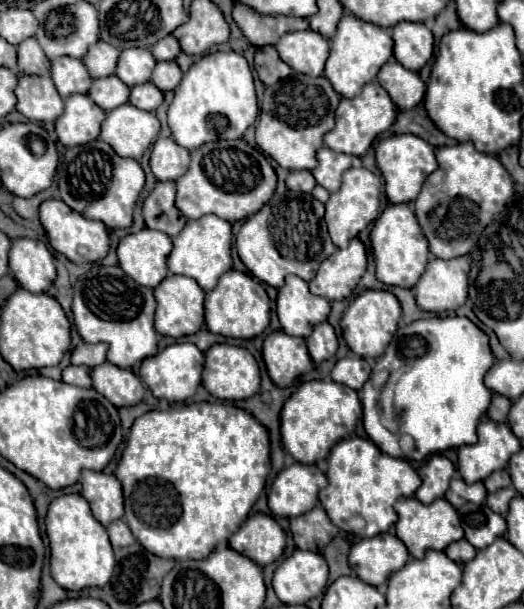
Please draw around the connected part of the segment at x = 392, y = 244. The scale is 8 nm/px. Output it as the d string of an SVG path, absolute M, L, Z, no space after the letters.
M390 204L378 216L370 232L370 244L372 244L372 254L376 260L376 276L380 282L390 286L400 286L400 288L416 286L416 282L420 280L428 264L430 250L428 250L426 238L422 236L422 230L418 228L416 216L408 204Z

